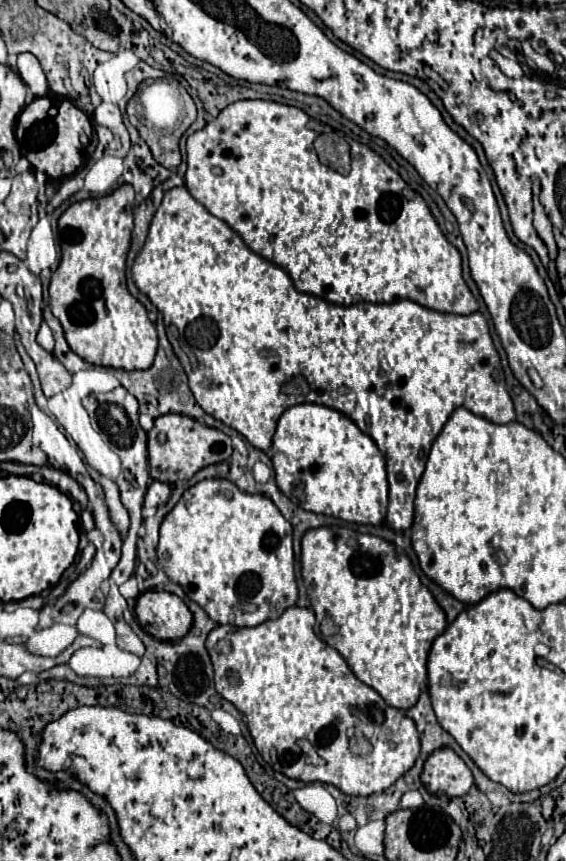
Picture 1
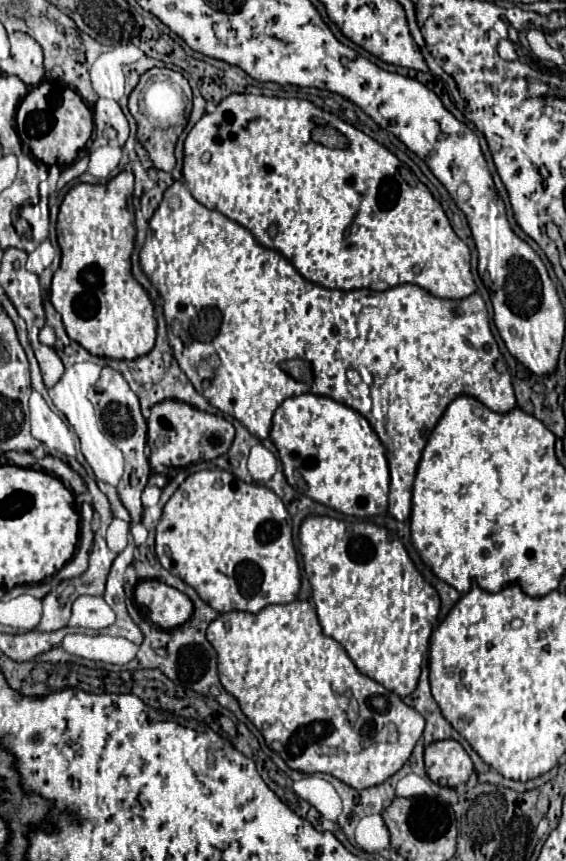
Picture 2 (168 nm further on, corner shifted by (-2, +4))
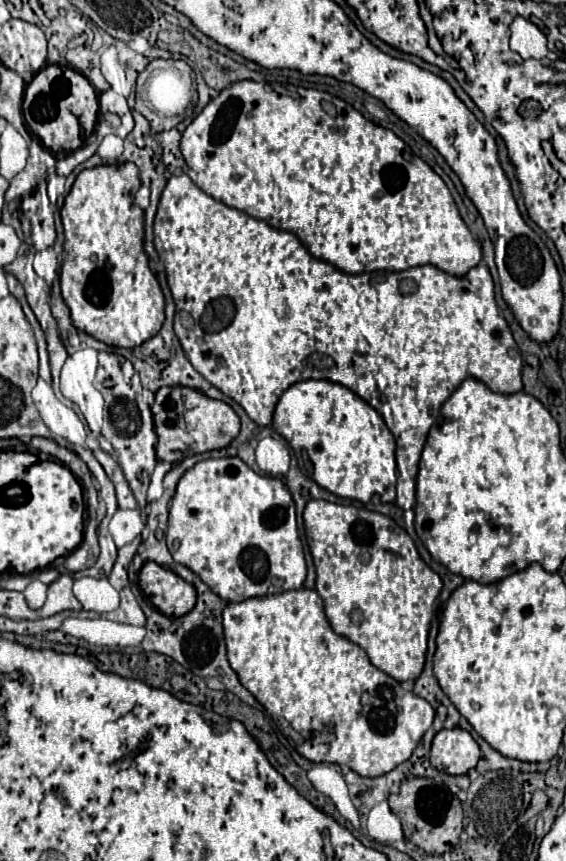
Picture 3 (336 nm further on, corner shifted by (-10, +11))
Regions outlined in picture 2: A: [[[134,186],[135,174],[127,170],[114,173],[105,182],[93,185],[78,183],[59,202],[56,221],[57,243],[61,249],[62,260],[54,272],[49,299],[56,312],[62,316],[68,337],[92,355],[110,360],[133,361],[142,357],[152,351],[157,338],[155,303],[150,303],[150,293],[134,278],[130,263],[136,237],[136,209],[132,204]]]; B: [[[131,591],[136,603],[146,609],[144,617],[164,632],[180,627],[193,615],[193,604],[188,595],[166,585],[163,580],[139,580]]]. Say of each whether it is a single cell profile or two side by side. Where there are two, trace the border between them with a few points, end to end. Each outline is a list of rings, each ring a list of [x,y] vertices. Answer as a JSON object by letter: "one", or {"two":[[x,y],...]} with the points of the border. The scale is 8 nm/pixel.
{"A":"one","B":"one"}

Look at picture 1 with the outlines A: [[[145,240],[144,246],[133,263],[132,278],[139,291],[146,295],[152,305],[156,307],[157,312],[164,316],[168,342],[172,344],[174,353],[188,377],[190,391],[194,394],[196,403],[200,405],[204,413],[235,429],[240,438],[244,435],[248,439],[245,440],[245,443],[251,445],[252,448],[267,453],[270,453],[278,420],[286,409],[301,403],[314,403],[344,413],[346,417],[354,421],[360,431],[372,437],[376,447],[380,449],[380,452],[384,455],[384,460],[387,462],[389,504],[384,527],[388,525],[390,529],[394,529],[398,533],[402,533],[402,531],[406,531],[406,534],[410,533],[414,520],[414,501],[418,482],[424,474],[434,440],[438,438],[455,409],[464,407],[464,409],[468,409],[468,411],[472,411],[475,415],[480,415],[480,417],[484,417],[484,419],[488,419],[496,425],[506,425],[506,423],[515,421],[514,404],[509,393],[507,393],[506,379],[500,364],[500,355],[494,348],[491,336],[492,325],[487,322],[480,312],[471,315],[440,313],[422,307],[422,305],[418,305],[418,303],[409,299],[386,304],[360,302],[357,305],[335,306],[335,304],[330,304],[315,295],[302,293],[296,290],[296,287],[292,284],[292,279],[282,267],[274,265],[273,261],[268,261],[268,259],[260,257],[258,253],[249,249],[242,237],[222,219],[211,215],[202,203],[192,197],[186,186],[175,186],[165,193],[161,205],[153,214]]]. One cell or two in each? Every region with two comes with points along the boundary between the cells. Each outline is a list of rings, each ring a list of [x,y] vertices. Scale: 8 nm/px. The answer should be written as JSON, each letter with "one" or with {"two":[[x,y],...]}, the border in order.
{"A":"one"}

